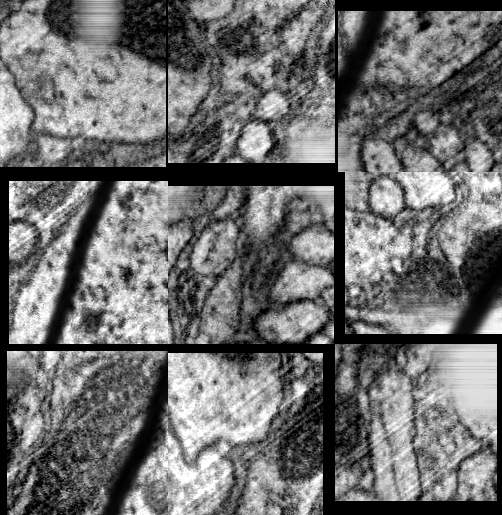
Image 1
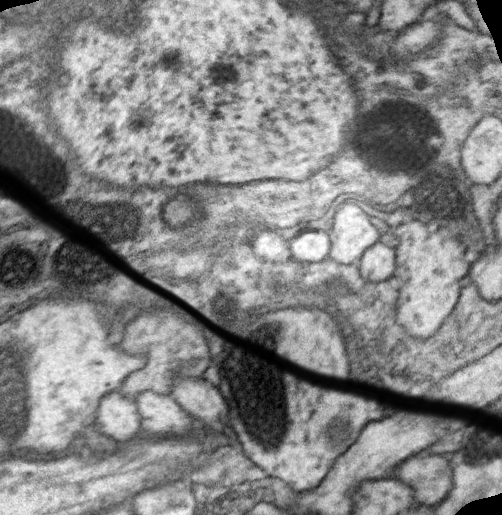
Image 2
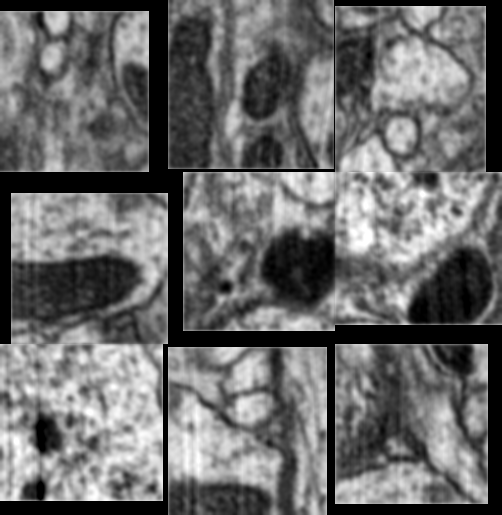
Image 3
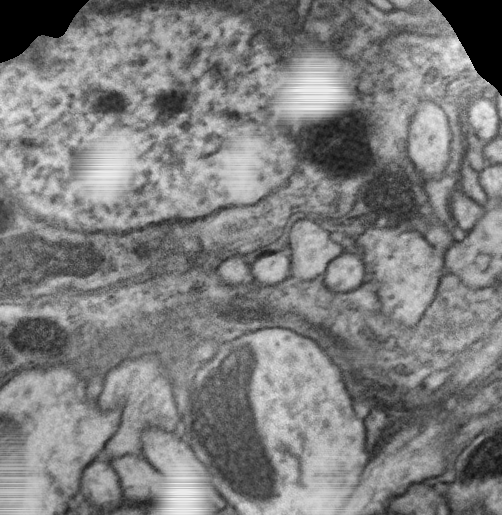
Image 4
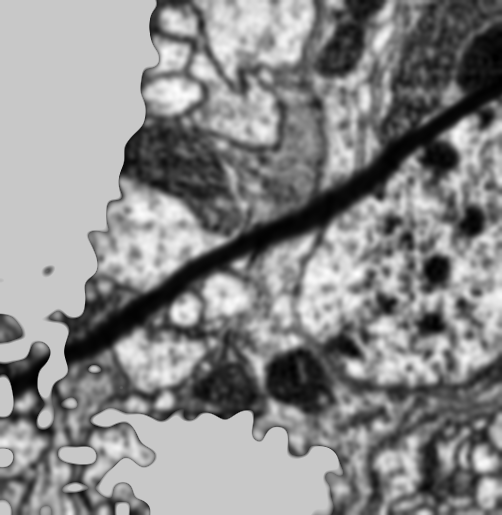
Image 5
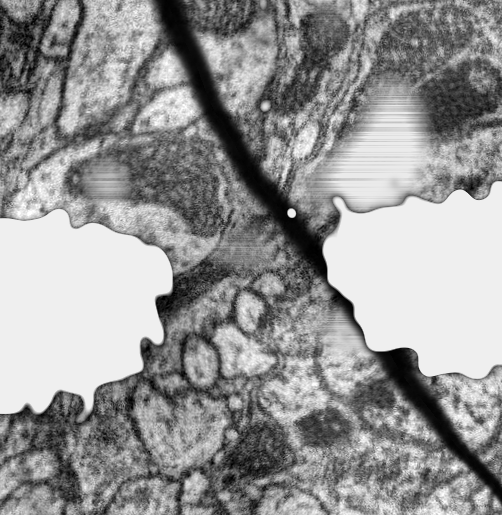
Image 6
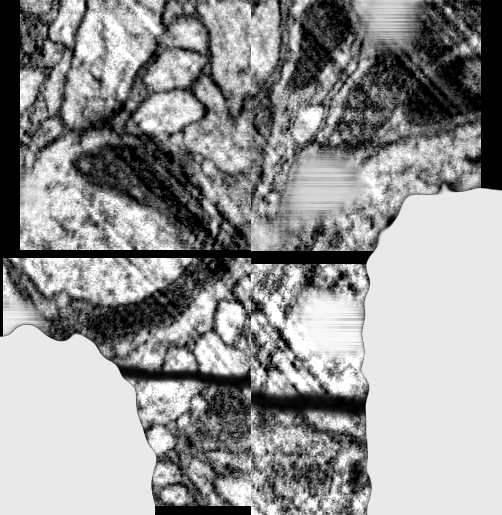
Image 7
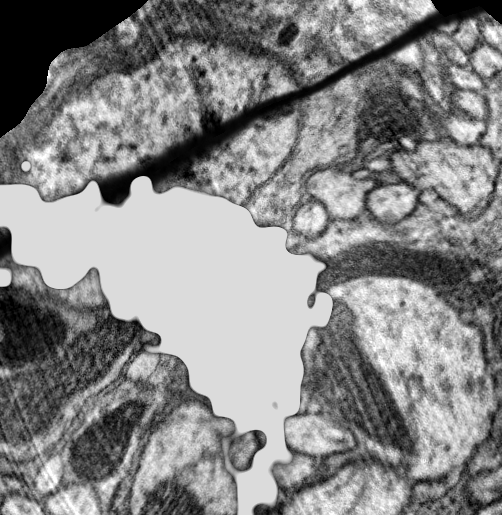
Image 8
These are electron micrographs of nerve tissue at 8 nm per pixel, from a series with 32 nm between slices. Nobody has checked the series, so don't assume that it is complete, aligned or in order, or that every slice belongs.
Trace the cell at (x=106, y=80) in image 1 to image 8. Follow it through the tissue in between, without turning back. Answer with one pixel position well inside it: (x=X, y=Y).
(x=387, y=356)

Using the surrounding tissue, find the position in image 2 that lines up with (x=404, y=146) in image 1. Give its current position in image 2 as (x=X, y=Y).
(x=385, y=32)

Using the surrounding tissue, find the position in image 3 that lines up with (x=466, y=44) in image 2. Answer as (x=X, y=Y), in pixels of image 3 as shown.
(x=204, y=198)

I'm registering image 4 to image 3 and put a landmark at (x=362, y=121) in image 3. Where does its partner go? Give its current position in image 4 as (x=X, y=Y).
(x=346, y=232)

